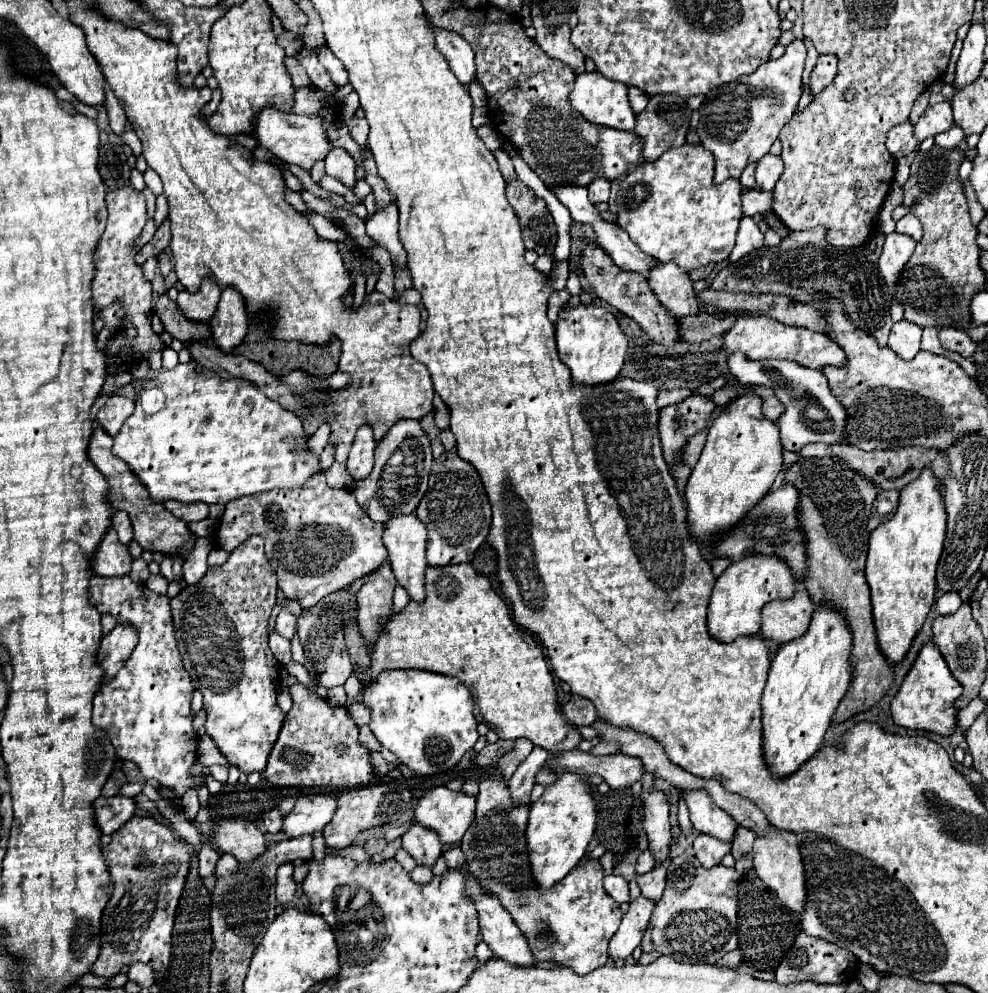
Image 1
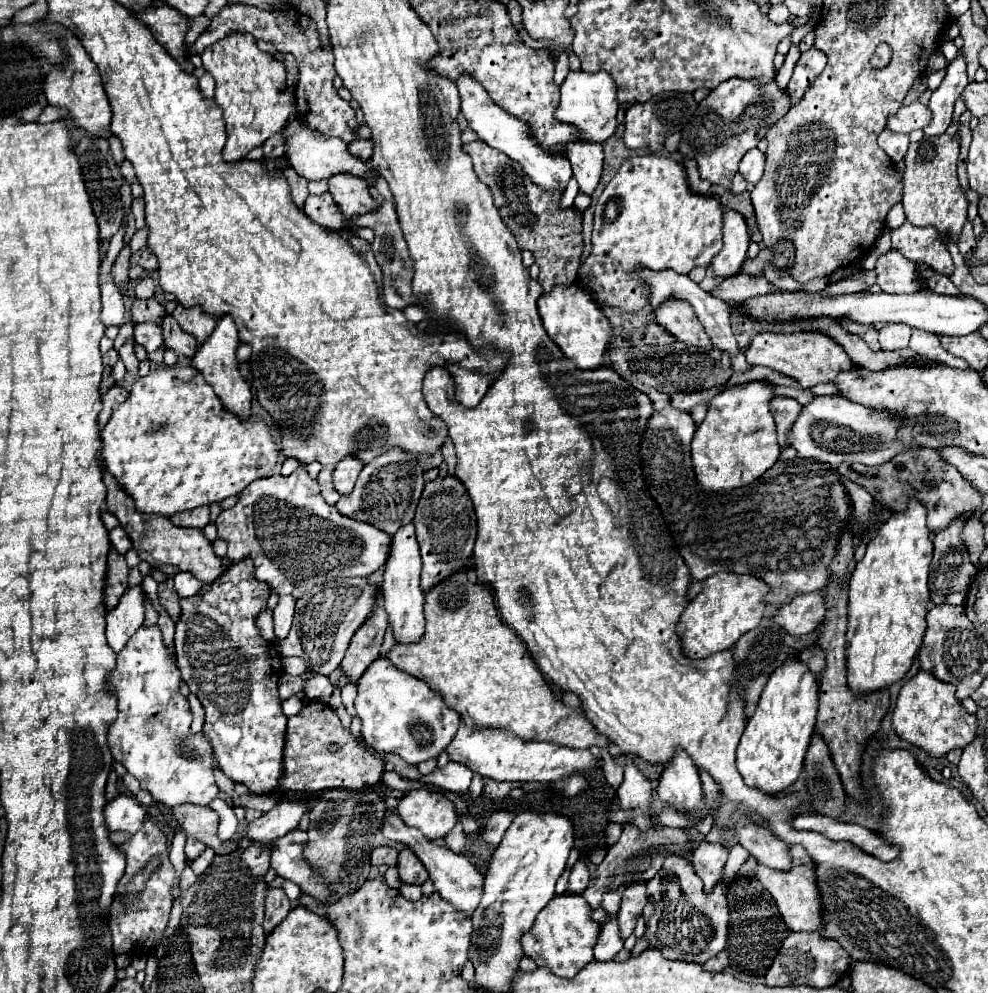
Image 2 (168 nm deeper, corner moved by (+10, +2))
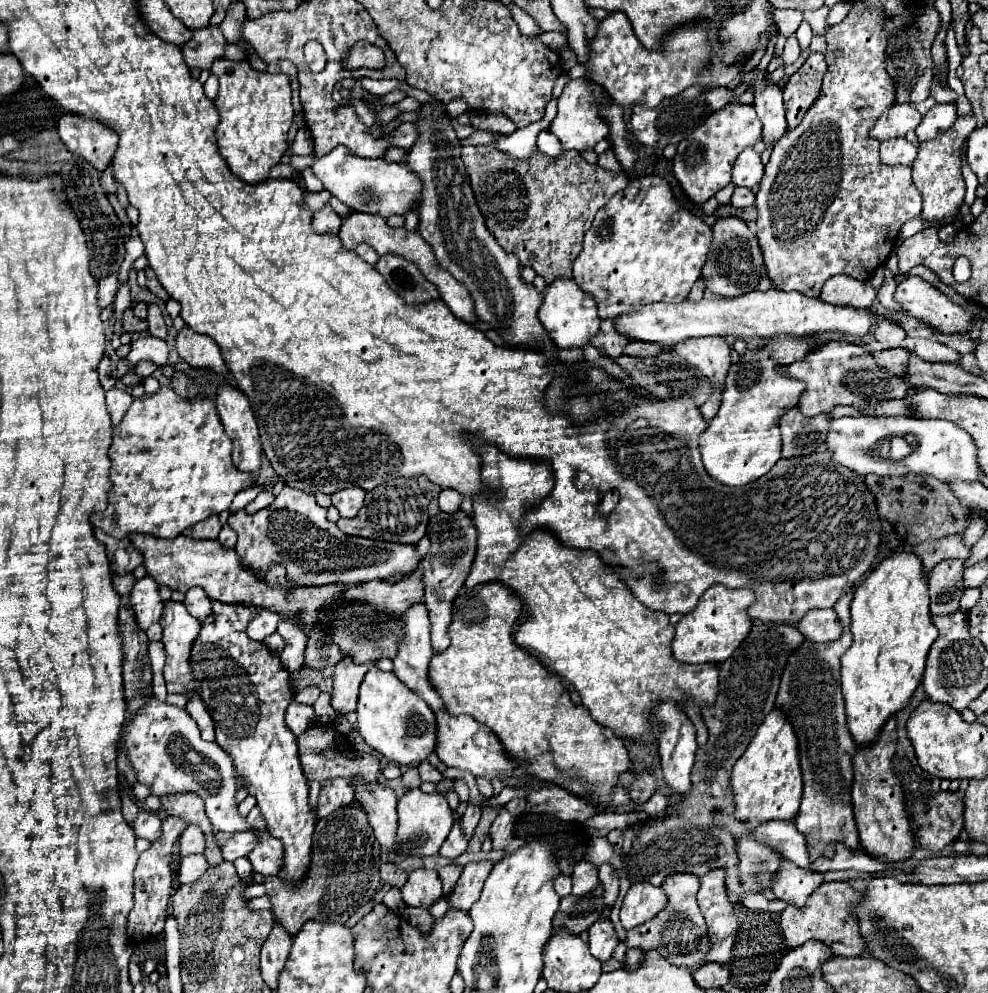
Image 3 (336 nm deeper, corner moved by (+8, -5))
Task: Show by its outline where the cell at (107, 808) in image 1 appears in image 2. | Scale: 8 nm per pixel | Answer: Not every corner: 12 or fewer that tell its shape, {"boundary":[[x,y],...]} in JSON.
{"boundary":[[124,794],[104,806],[108,830],[136,832],[144,806]]}

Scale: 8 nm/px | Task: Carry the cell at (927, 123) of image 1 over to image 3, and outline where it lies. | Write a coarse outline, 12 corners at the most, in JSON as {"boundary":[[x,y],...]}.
{"boundary":[[892,105],[868,135],[878,141],[904,137],[920,125],[912,105]]}

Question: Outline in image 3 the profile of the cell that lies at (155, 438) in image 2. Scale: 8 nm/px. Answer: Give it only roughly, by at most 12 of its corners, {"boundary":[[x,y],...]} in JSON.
{"boundary":[[160,387],[112,431],[112,537],[174,539],[252,485],[210,399]]}

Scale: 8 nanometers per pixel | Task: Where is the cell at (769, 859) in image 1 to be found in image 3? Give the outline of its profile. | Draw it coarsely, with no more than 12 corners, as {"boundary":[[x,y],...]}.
{"boundary":[[822,883],[804,909],[786,907],[780,927],[788,947],[826,943],[836,955],[866,945],[852,913],[860,893]]}

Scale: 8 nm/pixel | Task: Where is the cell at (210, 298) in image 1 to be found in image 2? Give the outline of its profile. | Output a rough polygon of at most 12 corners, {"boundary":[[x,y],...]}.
{"boundary":[[176,306],[172,318],[202,344],[216,320],[202,306]]}

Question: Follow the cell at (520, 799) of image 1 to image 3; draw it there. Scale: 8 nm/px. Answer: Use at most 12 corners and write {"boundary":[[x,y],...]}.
{"boundary":[[486,861],[466,865],[450,907],[468,913],[492,871]]}

